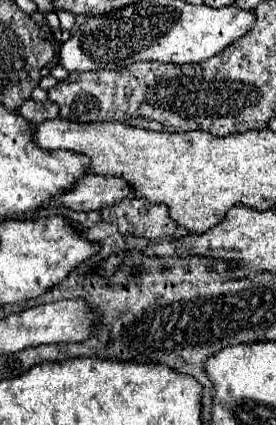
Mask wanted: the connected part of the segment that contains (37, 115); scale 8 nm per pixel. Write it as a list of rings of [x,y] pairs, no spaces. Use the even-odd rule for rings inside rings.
[[[26,100],[20,110],[18,110],[28,122],[38,124],[46,118],[58,118],[58,106],[54,102],[36,102],[36,100]]]

